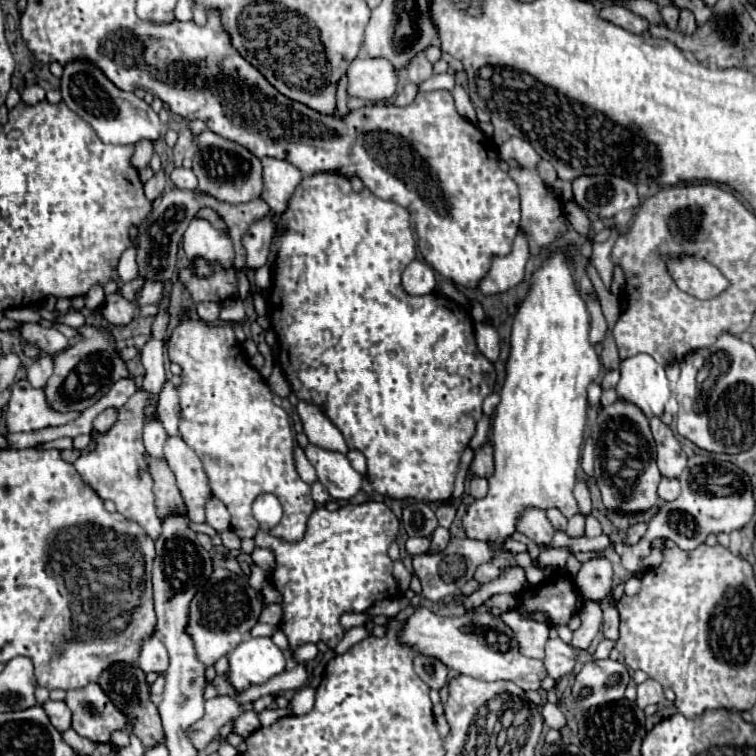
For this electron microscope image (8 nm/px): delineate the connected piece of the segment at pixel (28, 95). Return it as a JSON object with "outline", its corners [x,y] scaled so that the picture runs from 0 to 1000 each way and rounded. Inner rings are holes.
{"outline":[[[49,111],[36,114],[36,116],[28,122],[28,132],[30,132],[33,138],[38,138],[38,140],[54,135],[57,130],[60,130],[60,119],[57,119],[54,114],[49,114]]]}

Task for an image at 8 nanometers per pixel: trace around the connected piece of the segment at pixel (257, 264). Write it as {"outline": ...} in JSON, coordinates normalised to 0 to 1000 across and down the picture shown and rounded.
{"outline":[[[361,283],[329,302],[321,315],[321,325],[327,331],[327,354],[345,354],[353,344],[358,315],[361,315]]]}

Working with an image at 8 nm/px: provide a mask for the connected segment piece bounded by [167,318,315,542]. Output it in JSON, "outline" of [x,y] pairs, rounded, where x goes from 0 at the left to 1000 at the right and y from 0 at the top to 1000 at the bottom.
{"outline":[[[261,421],[242,423],[239,429],[231,431],[231,437],[226,439],[226,444],[224,444],[224,450],[221,450],[221,468],[224,468],[224,476],[226,476],[226,479],[234,479],[234,481],[242,487],[242,492],[239,492],[239,511],[234,513],[237,529],[239,529],[237,574],[239,574],[239,579],[245,582],[245,587],[247,587],[250,593],[255,593],[258,601],[266,606],[269,619],[271,619],[271,624],[274,624],[274,630],[276,630],[276,643],[279,643],[282,656],[290,659],[290,661],[303,672],[303,677],[306,677],[306,701],[308,701],[316,712],[335,712],[335,709],[340,706],[340,701],[343,701],[343,693],[340,693],[340,688],[337,688],[335,680],[332,680],[332,667],[335,667],[335,661],[337,661],[343,653],[364,653],[364,656],[369,659],[372,669],[374,669],[374,685],[372,685],[372,690],[358,701],[358,706],[364,706],[364,709],[369,709],[369,712],[374,712],[374,714],[380,714],[380,717],[393,717],[393,714],[398,714],[401,706],[403,706],[406,688],[409,688],[411,677],[417,675],[417,664],[414,664],[414,659],[411,659],[411,643],[403,640],[403,638],[393,630],[393,624],[390,624],[390,614],[388,614],[388,574],[385,574],[385,563],[382,563],[382,550],[380,550],[380,545],[364,532],[366,526],[364,526],[364,521],[358,519],[358,513],[351,508],[351,503],[345,500],[345,495],[343,495],[340,489],[335,489],[335,484],[329,484],[327,471],[324,471],[319,455],[311,450],[308,434],[306,434],[303,429],[271,431],[271,429],[266,429],[266,423],[261,423]]]}

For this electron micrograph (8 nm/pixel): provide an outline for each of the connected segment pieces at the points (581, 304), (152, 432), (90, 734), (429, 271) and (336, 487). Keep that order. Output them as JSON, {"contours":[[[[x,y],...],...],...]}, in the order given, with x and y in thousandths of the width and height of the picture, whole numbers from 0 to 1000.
{"contours":[[[[734,333],[705,362],[702,384],[681,418],[676,437],[676,468],[671,476],[671,500],[663,513],[663,532],[655,540],[652,550],[655,624],[647,632],[644,656],[628,661],[612,683],[612,701],[618,712],[660,722],[649,728],[649,741],[631,751],[631,770],[649,770],[660,765],[668,751],[687,749],[681,733],[668,725],[668,717],[676,714],[679,706],[684,706],[684,693],[694,675],[737,672],[755,685],[766,677],[758,646],[766,624],[771,571],[776,561],[776,511],[784,500],[790,500],[792,487],[792,474],[779,452],[779,415],[774,397],[761,384],[755,357],[747,347],[745,333]]],[[[200,537],[200,545],[205,548],[205,553],[200,558],[194,558],[192,569],[189,569],[189,585],[192,585],[192,595],[197,606],[216,606],[216,587],[221,582],[221,574],[208,553],[205,537]]],[[[128,902],[104,913],[91,913],[86,931],[97,944],[94,963],[126,984],[144,984],[149,968],[173,968],[176,963],[171,947],[149,931]]],[[[546,344],[533,360],[533,384],[544,392],[560,392],[570,389],[573,381],[575,381],[573,354],[565,352],[562,347]]],[[[409,587],[403,593],[406,608],[417,616],[422,638],[443,661],[462,661],[478,646],[480,630],[462,614],[459,603]]]]}

